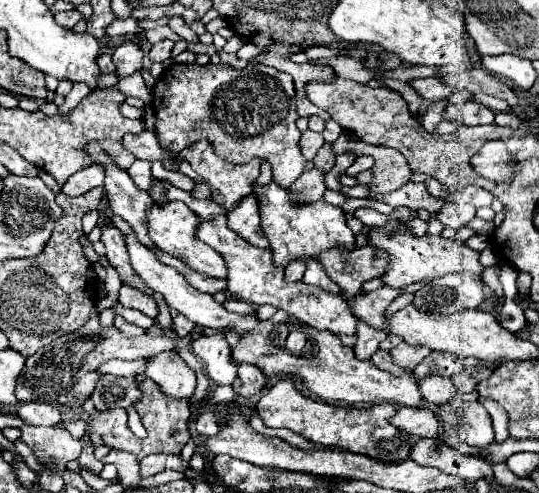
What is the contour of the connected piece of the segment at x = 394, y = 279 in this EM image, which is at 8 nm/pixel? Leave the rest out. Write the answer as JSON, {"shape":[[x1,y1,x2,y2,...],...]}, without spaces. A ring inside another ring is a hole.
{"shape":[[394,220,388,222,382,228,372,230,370,234,370,244,384,248,390,254,390,270,382,276,382,282,390,288,406,288,414,282,422,282,422,280,434,280,434,278,442,278,446,274,454,274,460,270,466,270,478,278,482,278,484,266,480,264,478,250,472,250,468,244,462,244,455,239,442,238,442,236,422,236,416,238,410,234,408,228,404,228,402,222],[394,228,400,228,400,234,396,234,394,238,390,238,390,232]]}

